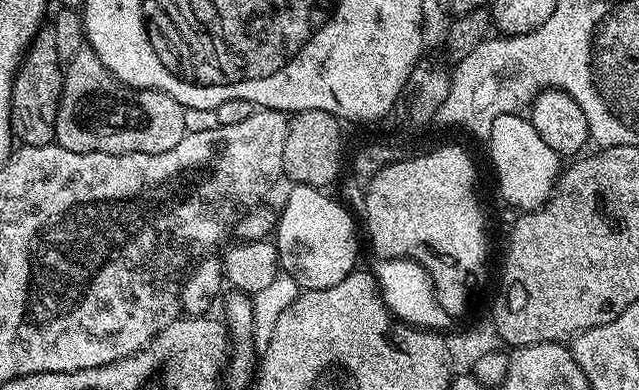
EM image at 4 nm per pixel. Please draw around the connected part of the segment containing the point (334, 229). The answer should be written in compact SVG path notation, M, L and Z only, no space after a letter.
M296 184L290 189L274 230L281 271L293 278L302 290L319 290L338 284L358 264L358 242L353 218L319 187Z

